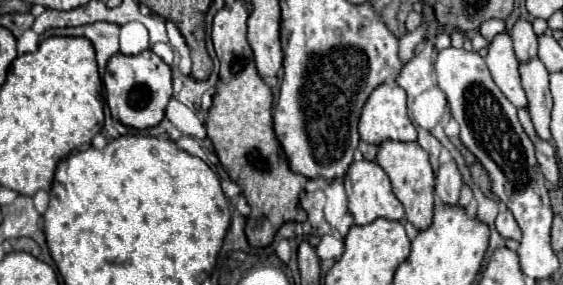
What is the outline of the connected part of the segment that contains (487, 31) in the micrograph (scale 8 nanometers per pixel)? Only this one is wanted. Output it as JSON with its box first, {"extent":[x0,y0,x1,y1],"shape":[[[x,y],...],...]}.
{"extent":[480,19,506,43],"shape":[[[490,19],[490,21],[486,21],[486,25],[482,25],[480,33],[482,33],[482,37],[484,37],[488,43],[492,43],[492,39],[494,39],[496,35],[506,33],[506,23],[504,23],[502,19]]]}

